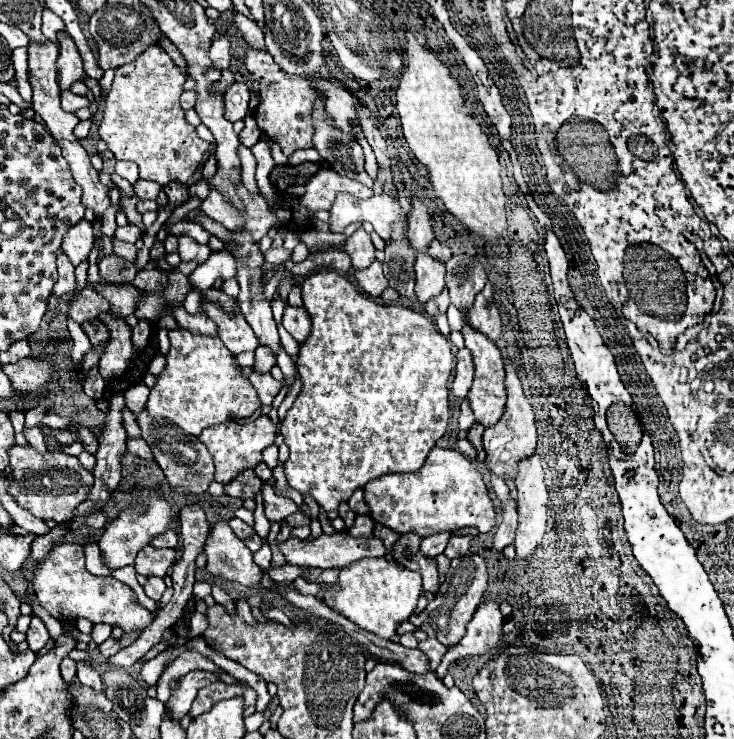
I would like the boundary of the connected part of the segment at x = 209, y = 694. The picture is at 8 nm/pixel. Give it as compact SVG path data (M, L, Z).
M221 680L213 682L213 684L209 684L209 686L205 686L205 688L199 690L199 694L193 700L193 706L189 710L189 716L197 718L199 714L209 712L215 702L231 698L231 696L241 696L245 692L245 688L247 688L245 682L235 682L235 684L225 684Z

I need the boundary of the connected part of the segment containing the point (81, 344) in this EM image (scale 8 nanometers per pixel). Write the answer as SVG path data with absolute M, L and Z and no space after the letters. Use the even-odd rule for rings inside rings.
M69 320L67 322L69 326L69 334L71 334L71 340L73 340L73 348L71 348L71 358L69 358L69 366L73 370L77 370L77 362L81 362L81 356L91 348L91 342L87 338L87 334L83 332L81 326L75 324L75 320Z

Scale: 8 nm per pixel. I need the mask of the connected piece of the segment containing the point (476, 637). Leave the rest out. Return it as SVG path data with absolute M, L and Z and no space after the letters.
M483 602L477 608L473 620L467 624L467 634L463 636L463 640L459 644L451 646L447 650L447 654L443 656L443 662L437 670L437 676L443 678L445 668L457 658L499 652L501 638L503 638L503 622L505 622L505 618L499 612L499 604L497 602Z

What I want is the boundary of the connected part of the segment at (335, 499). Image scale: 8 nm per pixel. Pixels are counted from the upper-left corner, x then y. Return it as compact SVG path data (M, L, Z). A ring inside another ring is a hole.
M335 270L315 272L315 274L307 276L301 288L303 288L303 304L305 304L305 310L309 312L309 316L311 316L313 330L311 330L311 336L301 344L301 350L299 350L299 356L297 356L297 370L299 370L303 388L301 388L299 396L295 398L291 410L287 412L285 420L281 422L281 434L285 436L285 444L291 450L289 460L285 462L285 474L287 474L287 482L289 482L291 488L299 490L303 496L311 496L321 506L321 510L331 512L331 510L337 510L341 502L347 502L349 496L357 488L363 488L369 480L381 478L381 476L391 474L391 472L417 472L421 468L429 450L435 446L435 442L447 430L447 422L449 422L447 380L449 380L449 374L453 370L453 352L451 352L451 346L449 346L447 338L437 332L437 326L435 326L433 320L429 320L427 316L417 314L417 312L413 312L411 308L405 308L405 306L377 304L375 300L371 300L369 296L359 292L353 286L353 282L349 282L345 276L337 274Z

